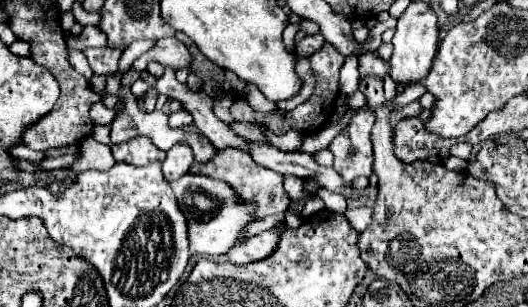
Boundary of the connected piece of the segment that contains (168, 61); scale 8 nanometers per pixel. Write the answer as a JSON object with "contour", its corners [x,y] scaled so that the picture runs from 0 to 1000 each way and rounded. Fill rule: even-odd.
{"contour":[[[314,121],[314,127],[303,127],[284,166],[269,173],[254,205],[250,218],[269,231],[277,225],[277,212],[284,199],[299,199],[303,212],[318,212],[326,225],[345,225],[345,218],[360,218],[360,173],[352,160],[348,140],[341,140],[333,121]]]}

